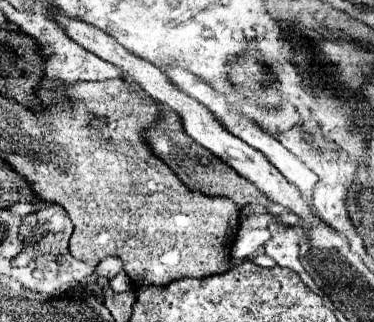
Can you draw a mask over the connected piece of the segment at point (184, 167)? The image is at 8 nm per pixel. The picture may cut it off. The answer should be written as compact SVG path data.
M164 110L162 120L146 132L146 140L148 140L148 146L152 148L152 152L162 156L162 160L172 168L172 172L190 190L200 190L208 196L226 196L226 198L234 200L240 208L250 204L250 202L258 202L258 204L264 204L264 206L272 204L266 194L258 192L258 188L254 188L250 184L250 180L238 176L228 164L222 164L222 160L218 160L218 156L214 156L212 152L206 152L206 148L202 148L200 144L190 140L190 136L182 128L180 116L174 110Z

